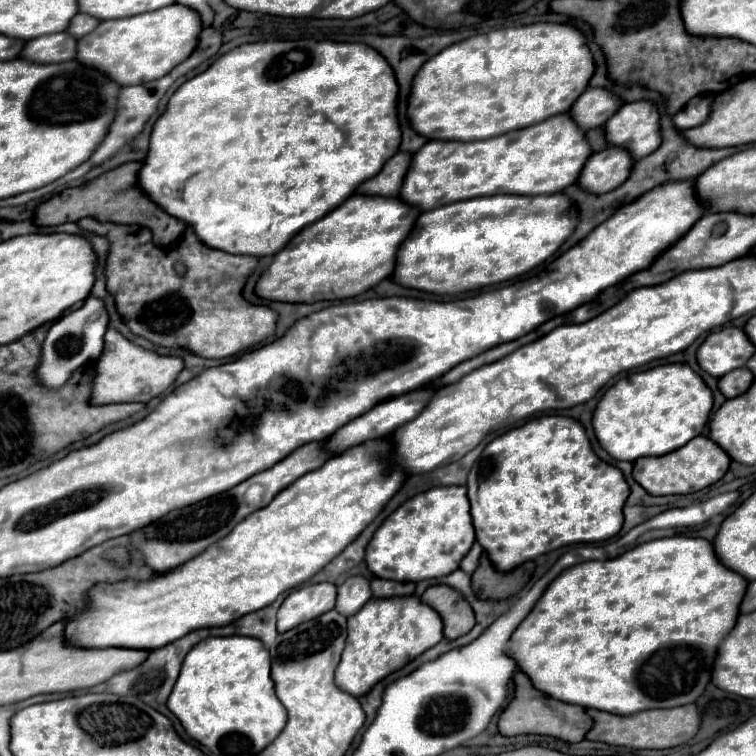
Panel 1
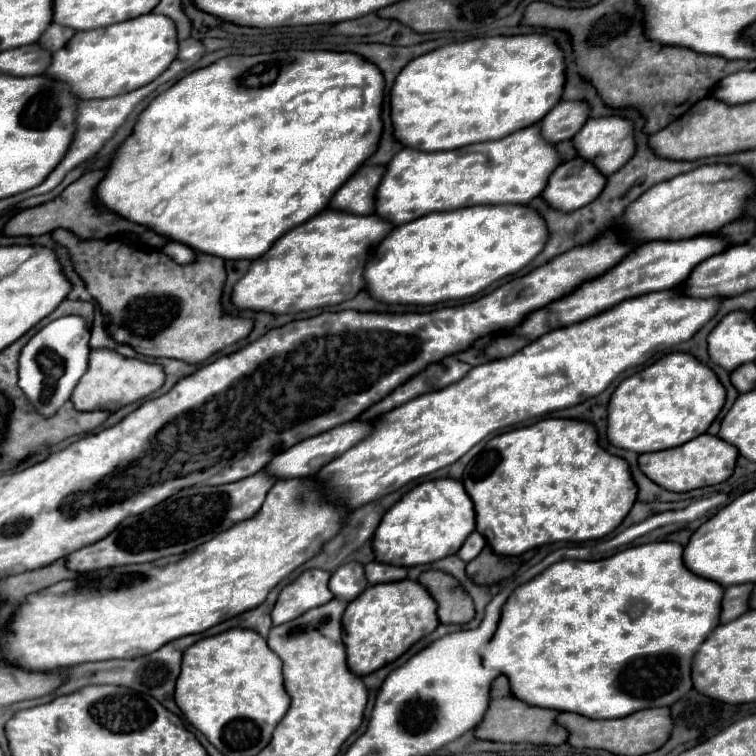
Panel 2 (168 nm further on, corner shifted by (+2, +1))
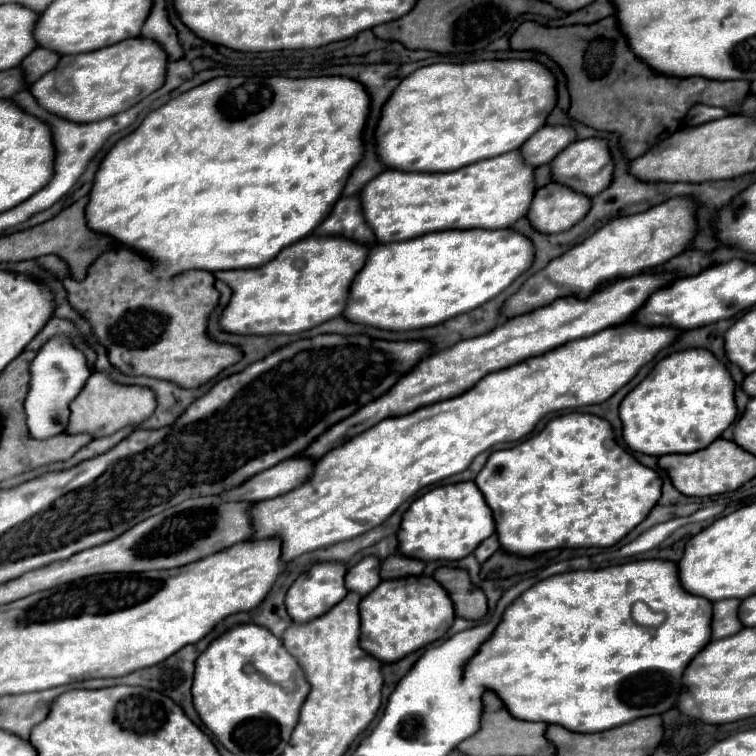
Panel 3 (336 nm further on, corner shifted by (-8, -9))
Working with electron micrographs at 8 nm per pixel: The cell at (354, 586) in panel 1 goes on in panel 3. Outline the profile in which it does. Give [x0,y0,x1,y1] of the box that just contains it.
[346,556,382,596]

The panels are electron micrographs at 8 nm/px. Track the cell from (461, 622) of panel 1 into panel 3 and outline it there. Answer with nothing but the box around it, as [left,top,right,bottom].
[434,566,486,620]

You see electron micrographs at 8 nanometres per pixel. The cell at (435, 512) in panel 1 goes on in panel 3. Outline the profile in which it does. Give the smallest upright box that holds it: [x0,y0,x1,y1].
[398,482,494,562]

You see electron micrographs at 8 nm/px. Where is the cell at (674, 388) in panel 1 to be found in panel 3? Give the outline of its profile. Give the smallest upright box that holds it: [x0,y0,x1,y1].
[620,348,734,456]

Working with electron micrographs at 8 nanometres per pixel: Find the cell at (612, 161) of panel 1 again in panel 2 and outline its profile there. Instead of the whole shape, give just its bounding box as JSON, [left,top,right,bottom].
[542,158,604,212]

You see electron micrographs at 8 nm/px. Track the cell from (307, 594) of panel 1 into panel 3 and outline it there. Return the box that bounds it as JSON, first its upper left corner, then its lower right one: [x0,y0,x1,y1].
[286,562,348,624]

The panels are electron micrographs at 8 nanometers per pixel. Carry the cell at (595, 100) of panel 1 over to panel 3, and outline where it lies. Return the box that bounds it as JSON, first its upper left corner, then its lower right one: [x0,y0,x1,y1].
[520,126,576,168]

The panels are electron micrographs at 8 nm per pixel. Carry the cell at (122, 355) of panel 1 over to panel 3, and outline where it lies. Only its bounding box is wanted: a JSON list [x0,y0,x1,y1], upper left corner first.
[66,372,158,438]

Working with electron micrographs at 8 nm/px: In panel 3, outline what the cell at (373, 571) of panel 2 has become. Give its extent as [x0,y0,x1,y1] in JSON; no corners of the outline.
[380,554,424,580]

